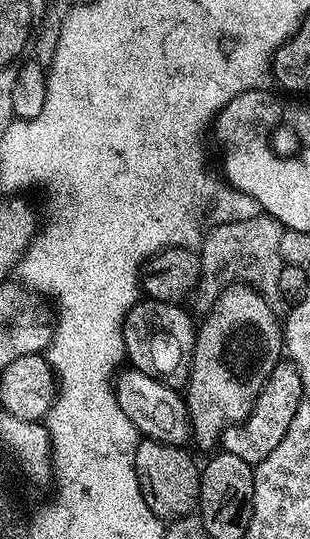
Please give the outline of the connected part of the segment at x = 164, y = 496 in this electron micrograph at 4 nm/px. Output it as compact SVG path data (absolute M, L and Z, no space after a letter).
M140 438L135 450L135 472L145 497L145 505L161 520L180 519L186 515L196 514L199 506L199 473L200 464L195 464L188 448L173 443L162 443L156 439Z

